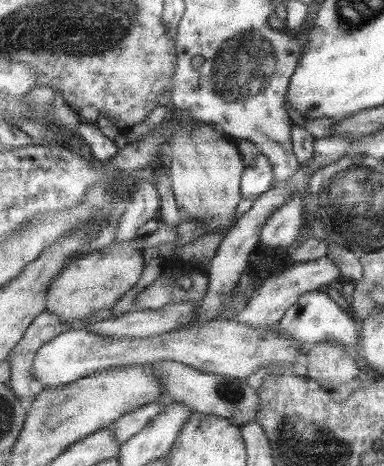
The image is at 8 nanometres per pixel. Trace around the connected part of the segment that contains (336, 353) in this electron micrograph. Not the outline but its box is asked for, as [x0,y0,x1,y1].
[306,342,362,388]

